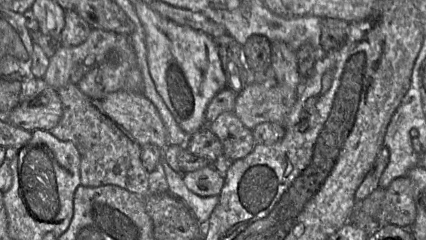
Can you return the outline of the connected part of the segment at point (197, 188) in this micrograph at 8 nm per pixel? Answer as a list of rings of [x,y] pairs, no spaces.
[[[217,160],[199,170],[182,173],[187,188],[201,197],[219,196],[225,183],[223,168],[228,162]]]

